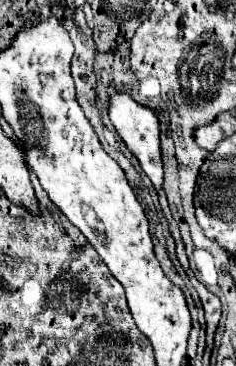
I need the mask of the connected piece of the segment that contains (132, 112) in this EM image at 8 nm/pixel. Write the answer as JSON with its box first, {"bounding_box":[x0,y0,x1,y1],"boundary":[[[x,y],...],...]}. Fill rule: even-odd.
{"bounding_box":[109,94,189,268],"boundary":[[[113,94],[111,100],[109,100],[109,118],[117,130],[117,134],[121,136],[121,140],[127,144],[129,152],[141,162],[141,168],[143,172],[151,178],[157,194],[159,194],[159,202],[161,202],[161,210],[169,222],[169,230],[171,230],[171,236],[175,238],[175,244],[177,244],[177,258],[181,262],[183,268],[189,268],[189,258],[187,258],[187,252],[185,252],[185,244],[179,236],[179,226],[177,222],[173,220],[171,212],[169,212],[169,206],[167,206],[167,198],[165,198],[165,192],[163,192],[163,160],[161,160],[161,146],[159,146],[159,120],[157,120],[157,114],[147,108],[147,106],[141,106],[137,104],[131,96],[127,94]]]}

